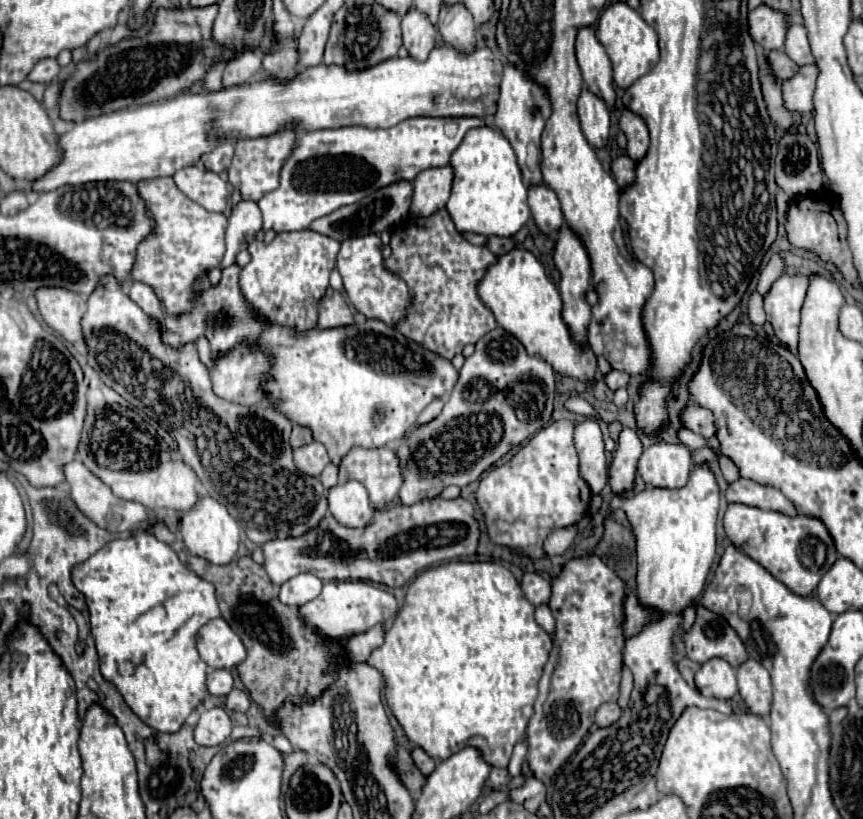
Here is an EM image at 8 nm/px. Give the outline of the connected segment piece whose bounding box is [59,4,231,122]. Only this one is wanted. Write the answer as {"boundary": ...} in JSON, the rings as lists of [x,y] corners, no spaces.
{"boundary":[[[217,4],[209,8],[185,8],[185,10],[159,10],[155,16],[155,24],[149,36],[145,38],[129,38],[115,46],[99,50],[99,54],[93,60],[79,62],[75,72],[67,78],[59,102],[59,118],[81,122],[83,118],[95,118],[101,114],[109,114],[115,110],[131,108],[149,104],[159,98],[181,94],[185,88],[189,88],[193,82],[201,80],[203,74],[209,70],[209,64],[223,52],[223,56],[231,56],[231,52],[221,50],[211,40],[211,26],[217,16]]]}

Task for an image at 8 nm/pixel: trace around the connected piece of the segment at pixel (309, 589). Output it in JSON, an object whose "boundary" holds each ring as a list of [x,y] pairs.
{"boundary":[[[297,574],[281,586],[281,602],[291,606],[303,606],[321,594],[321,580],[313,574]]]}

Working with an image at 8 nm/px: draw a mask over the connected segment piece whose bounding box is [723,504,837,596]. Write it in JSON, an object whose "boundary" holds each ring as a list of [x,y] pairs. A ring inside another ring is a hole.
{"boundary":[[[729,504],[723,524],[731,542],[757,562],[761,560],[761,548],[773,548],[771,576],[783,582],[791,592],[799,596],[813,596],[813,590],[817,588],[819,580],[837,560],[837,548],[829,530],[819,518],[809,514],[799,512],[797,516],[787,516],[775,510],[761,510],[745,504]],[[807,538],[819,538],[823,546],[811,546]]]}

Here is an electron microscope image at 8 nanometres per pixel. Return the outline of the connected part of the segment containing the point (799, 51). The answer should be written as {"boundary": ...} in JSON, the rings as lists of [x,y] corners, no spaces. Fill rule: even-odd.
{"boundary":[[[793,24],[793,26],[787,30],[785,52],[787,52],[787,56],[789,56],[795,64],[799,64],[799,66],[813,64],[813,54],[811,54],[811,48],[809,48],[809,42],[807,42],[807,32],[805,32],[803,26]]]}

